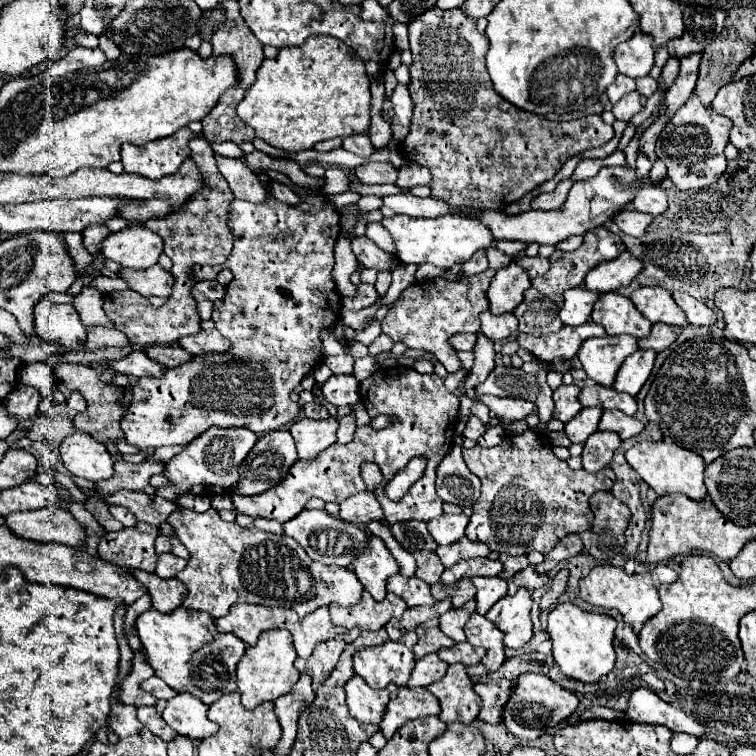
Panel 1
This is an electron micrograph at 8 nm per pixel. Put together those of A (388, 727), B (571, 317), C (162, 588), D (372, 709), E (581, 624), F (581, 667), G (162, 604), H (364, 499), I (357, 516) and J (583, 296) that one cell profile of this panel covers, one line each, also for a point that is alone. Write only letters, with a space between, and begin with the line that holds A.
A
B J
C G
D
E F
H I

